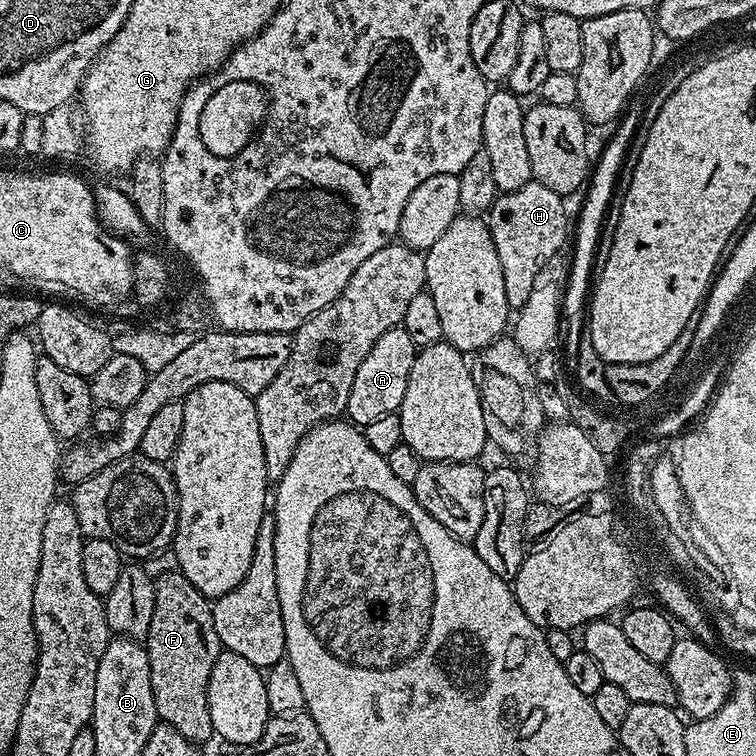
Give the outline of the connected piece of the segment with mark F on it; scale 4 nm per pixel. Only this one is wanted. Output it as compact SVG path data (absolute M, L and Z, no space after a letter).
M179 570L162 573L155 577L155 581L154 614L150 618L146 647L156 715L167 727L178 730L182 738L200 746L203 745L203 740L213 739L214 736L208 705L208 683L210 682L210 670L214 670L214 662L222 650L218 630L214 630L212 604L209 597L203 596L198 586L194 586L194 582L190 582L190 578L183 576Z

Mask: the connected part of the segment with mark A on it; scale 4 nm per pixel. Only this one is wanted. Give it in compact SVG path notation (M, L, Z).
M402 326L386 330L386 334L370 346L370 354L362 358L362 366L358 366L358 374L354 374L354 386L350 386L346 416L351 423L363 426L382 418L382 414L399 412L402 398L406 398L406 382L410 382L410 369L417 351L416 343Z

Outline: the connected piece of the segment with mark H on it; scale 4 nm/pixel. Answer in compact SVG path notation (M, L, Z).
M530 181L522 190L510 190L497 195L486 213L486 223L498 250L502 266L502 282L506 282L506 302L509 309L519 310L534 290L534 278L550 258L561 251L564 239L570 236L570 220L564 209L565 197L559 196L550 186Z

